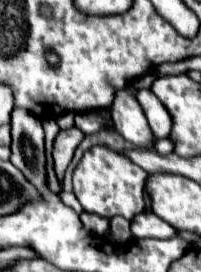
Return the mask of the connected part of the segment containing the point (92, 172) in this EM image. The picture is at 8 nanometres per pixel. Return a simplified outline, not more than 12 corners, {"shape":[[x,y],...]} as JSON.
{"shape":[[104,146],[72,178],[86,212],[132,220],[146,208],[142,168]]}

